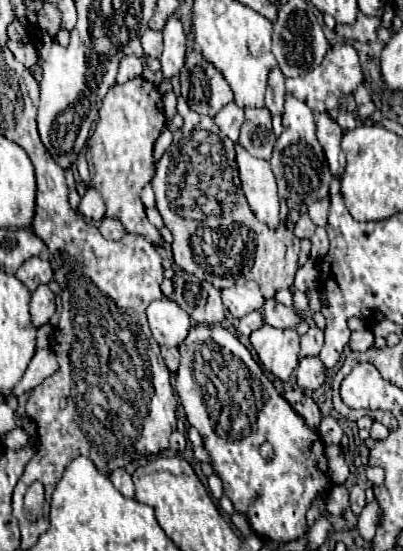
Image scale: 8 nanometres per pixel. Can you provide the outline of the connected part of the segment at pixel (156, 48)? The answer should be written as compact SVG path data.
M146 30L146 32L142 34L142 48L144 48L146 56L158 58L158 56L162 54L162 32Z

